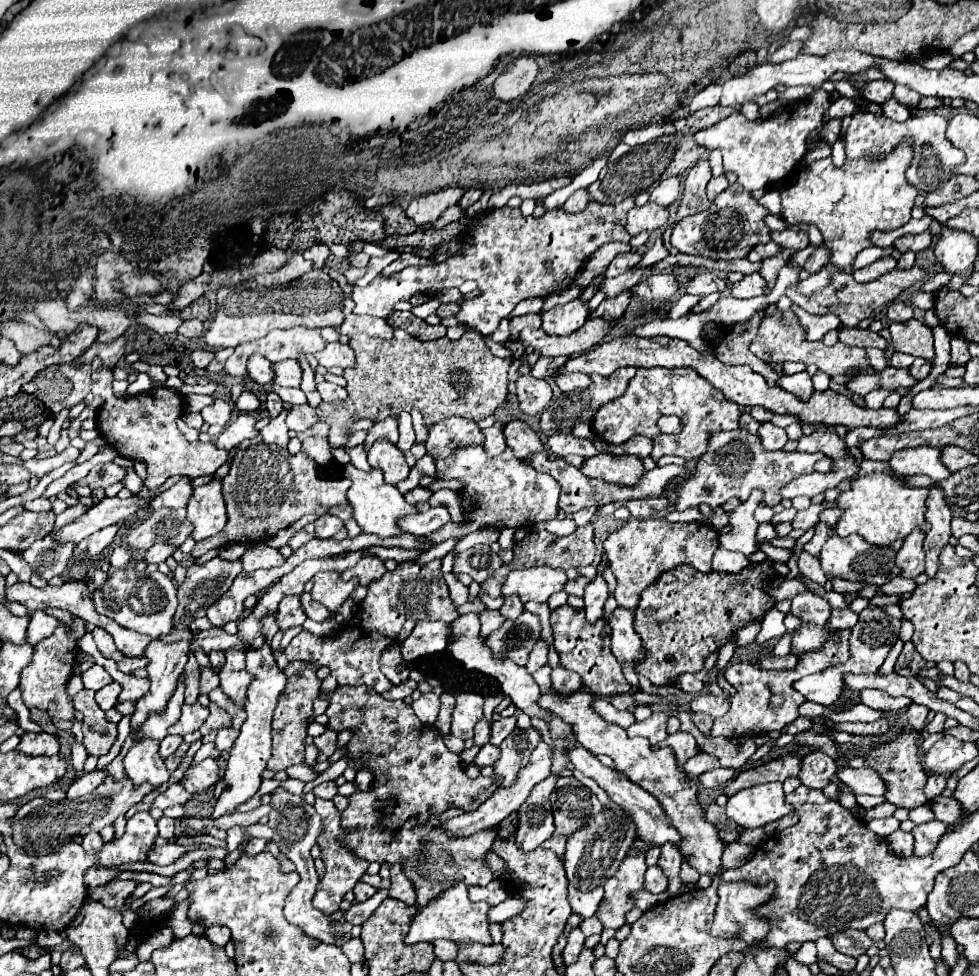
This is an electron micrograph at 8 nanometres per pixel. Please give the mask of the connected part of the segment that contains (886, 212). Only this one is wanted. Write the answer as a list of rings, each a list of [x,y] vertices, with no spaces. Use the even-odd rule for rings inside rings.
[[[908,142],[900,144],[886,160],[846,160],[842,168],[834,168],[832,160],[818,160],[800,170],[794,186],[780,192],[784,220],[814,222],[822,236],[824,246],[830,250],[830,262],[816,274],[798,282],[798,292],[810,298],[820,288],[826,288],[834,274],[852,272],[852,262],[860,250],[870,246],[870,232],[896,230],[910,220],[910,210],[918,190],[904,178],[912,160],[912,148]]]

